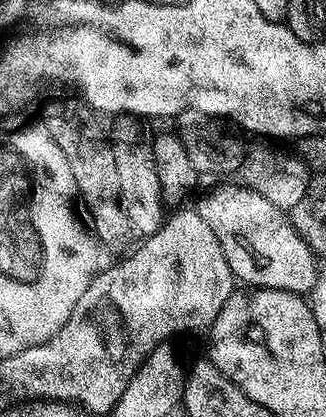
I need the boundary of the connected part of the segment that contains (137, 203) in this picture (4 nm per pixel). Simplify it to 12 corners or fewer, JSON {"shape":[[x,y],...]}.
{"shape":[[116,115],[111,148],[121,209],[136,236],[165,222],[152,136]]}

